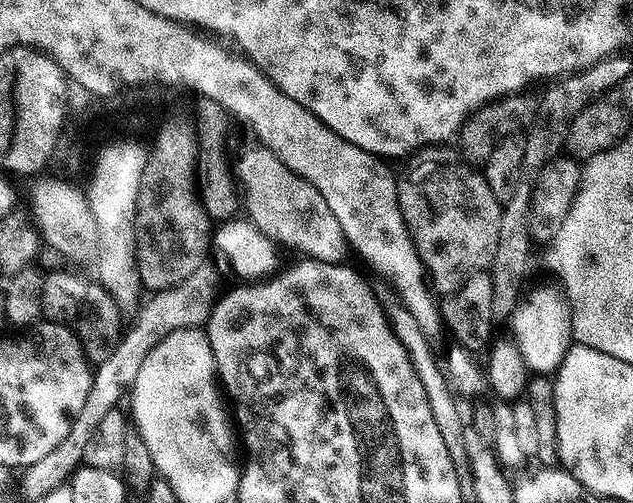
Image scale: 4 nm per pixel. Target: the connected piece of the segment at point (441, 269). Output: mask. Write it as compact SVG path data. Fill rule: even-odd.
M446 149L417 152L419 163L398 179L398 204L430 287L445 297L456 293L468 277L489 272L504 207L477 166L458 163L457 150L442 150Z

